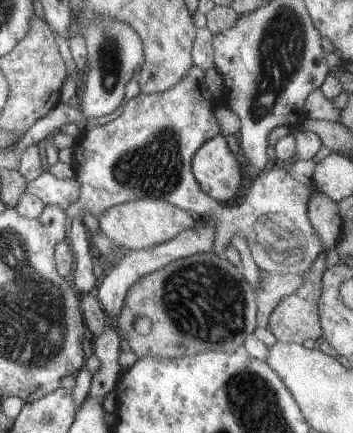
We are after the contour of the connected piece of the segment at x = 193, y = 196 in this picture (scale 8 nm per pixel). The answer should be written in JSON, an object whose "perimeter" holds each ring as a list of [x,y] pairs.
{"perimeter":[[[196,65],[173,87],[155,95],[141,93],[127,102],[121,115],[105,126],[91,127],[80,134],[78,144],[73,148],[72,168],[75,179],[80,184],[77,202],[65,209],[69,219],[83,218],[86,212],[99,216],[104,210],[127,201],[152,198],[161,199],[169,204],[189,211],[197,219],[215,223],[213,253],[219,256],[230,244],[234,236],[243,237],[251,249],[253,260],[265,273],[299,275],[303,278],[312,267],[313,261],[325,252],[319,233],[313,228],[308,217],[308,202],[314,190],[293,180],[290,172],[283,169],[283,164],[272,163],[264,175],[259,175],[251,185],[241,204],[226,206],[219,204],[199,186],[192,171],[192,158],[195,152],[209,139],[220,134],[220,128],[214,115],[216,101],[203,96],[203,77],[205,72]]]}

